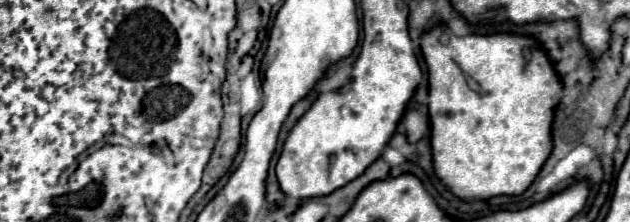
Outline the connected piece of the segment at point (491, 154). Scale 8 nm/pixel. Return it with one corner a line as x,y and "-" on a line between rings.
447,25
433,27
421,39
429,77
431,153
437,179
459,199
489,199
495,195
521,195
537,177
551,153
553,109
563,85
533,37
513,33
457,37

